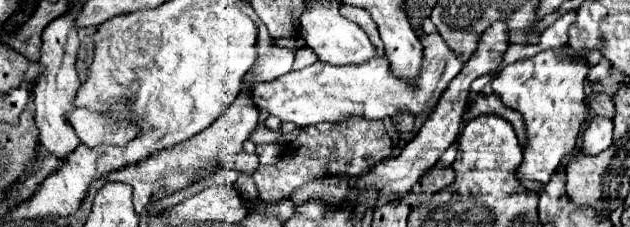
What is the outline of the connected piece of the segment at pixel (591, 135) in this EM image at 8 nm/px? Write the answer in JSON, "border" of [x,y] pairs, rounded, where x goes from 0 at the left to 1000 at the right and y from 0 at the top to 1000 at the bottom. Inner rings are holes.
{"border":[[[943,511],[930,573],[927,573],[927,626],[924,626],[924,661],[933,678],[946,678],[956,670],[959,652],[965,652],[971,634],[971,573],[975,546],[968,520],[959,511]]]}

